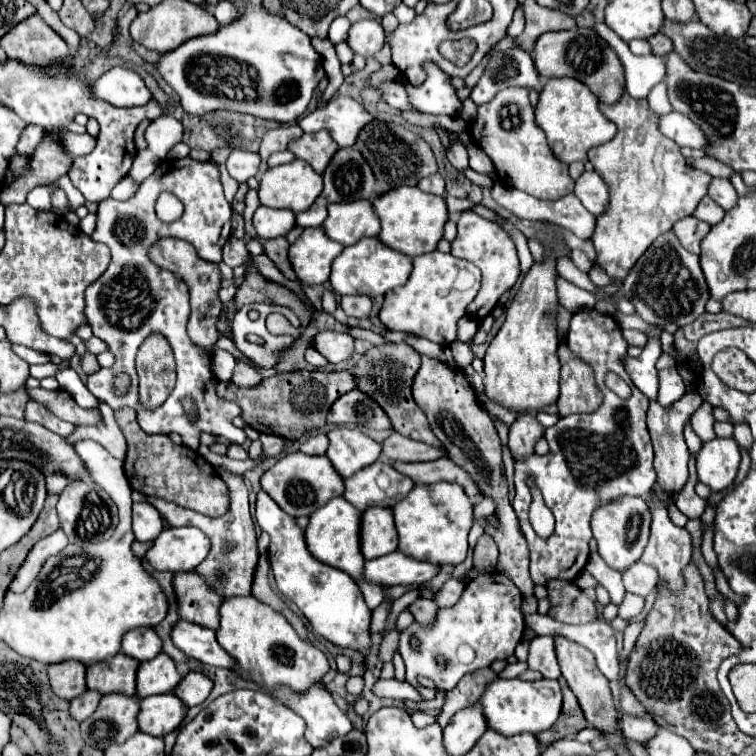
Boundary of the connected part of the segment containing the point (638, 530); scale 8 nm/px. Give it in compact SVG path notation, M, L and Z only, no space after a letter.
M618 497L610 501L608 505L596 507L596 513L592 513L592 533L598 543L600 557L616 571L628 569L632 563L636 563L648 543L652 513L648 509L648 503L642 497Z

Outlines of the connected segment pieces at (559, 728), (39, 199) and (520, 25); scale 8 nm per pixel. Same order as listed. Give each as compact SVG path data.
M560 677L560 687L562 687L562 695L564 695L564 705L562 705L562 713L556 721L556 725L552 725L552 729L544 731L544 733L538 733L538 741L542 747L558 741L558 739L564 739L564 737L570 737L570 735L576 735L578 731L582 731L584 727L588 727L588 721L574 697L574 693L570 691L570 687L566 685L566 681Z
M40 185L40 187L34 187L30 193L28 193L28 205L34 207L34 209L48 209L48 203L50 203L50 195L52 191L56 189L58 185Z
M518 7L516 13L514 13L514 19L512 19L512 25L508 27L506 35L512 37L512 39L516 39L522 31L524 31L524 11L522 11L522 7Z

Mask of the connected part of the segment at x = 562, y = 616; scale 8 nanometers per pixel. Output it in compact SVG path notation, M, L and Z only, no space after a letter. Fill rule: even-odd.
M560 579L548 581L548 593L552 603L548 613L550 617L564 623L574 623L574 625L584 625L598 619L596 603L574 583L560 581Z

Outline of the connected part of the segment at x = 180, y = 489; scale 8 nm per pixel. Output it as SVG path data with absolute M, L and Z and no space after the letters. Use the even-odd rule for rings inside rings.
M118 409L114 411L114 419L126 437L128 451L124 461L124 473L134 491L170 503L176 503L178 499L178 505L204 513L208 517L220 517L228 511L228 489L220 475L214 471L214 467L202 455L198 455L194 449L188 449L186 445L172 443L172 439L166 435L146 435L138 427L134 409ZM192 477L198 477L198 485Z

